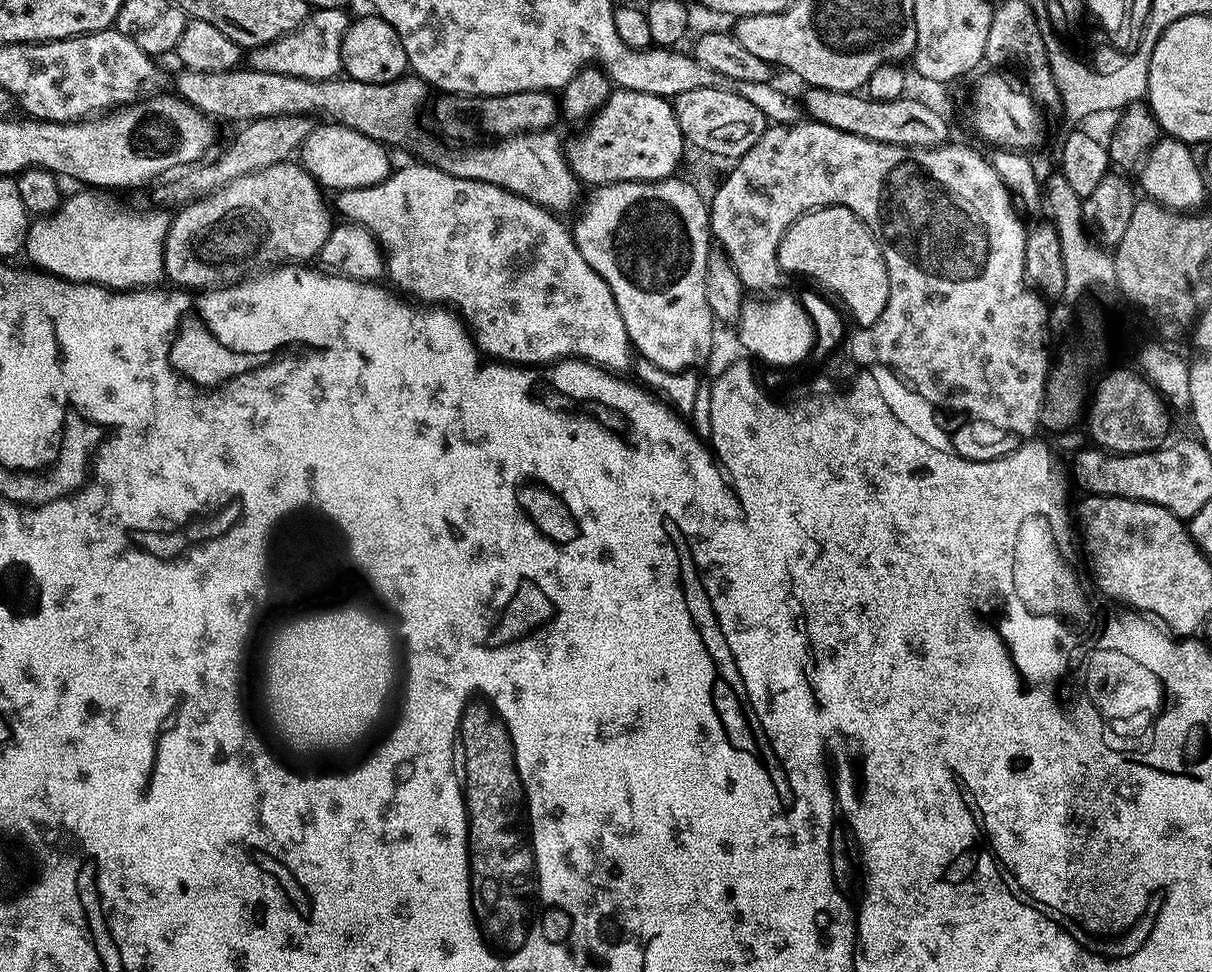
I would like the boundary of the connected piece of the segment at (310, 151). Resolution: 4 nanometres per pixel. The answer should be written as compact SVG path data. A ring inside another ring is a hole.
M320 122L313 127L298 149L298 163L312 175L321 189L345 192L355 188L374 186L392 175L394 163L388 157L389 149L381 141L371 140L353 128L335 122Z

